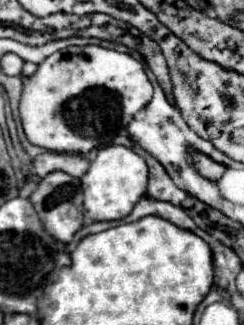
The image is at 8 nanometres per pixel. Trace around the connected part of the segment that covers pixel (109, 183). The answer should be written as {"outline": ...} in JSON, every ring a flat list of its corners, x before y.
{"outline":[[124,145,102,147,90,169,82,177,84,189,84,217,90,221,116,221,126,217,140,197,146,195,148,167,146,161]]}

